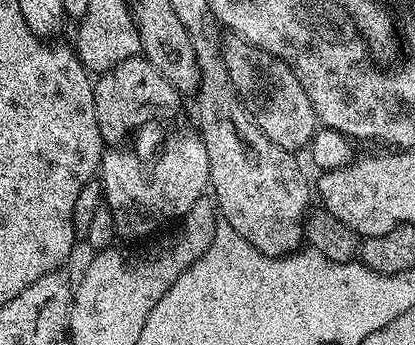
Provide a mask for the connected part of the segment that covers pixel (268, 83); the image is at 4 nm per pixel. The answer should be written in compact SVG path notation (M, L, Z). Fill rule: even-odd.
M234 35L224 40L223 58L233 87L247 110L255 117L261 131L265 131L265 135L269 135L277 147L292 151L306 150L315 138L317 122L313 103L309 103L309 95L305 95L301 79L293 75L284 61L269 55L269 51L261 51L261 47L253 47L245 39Z

